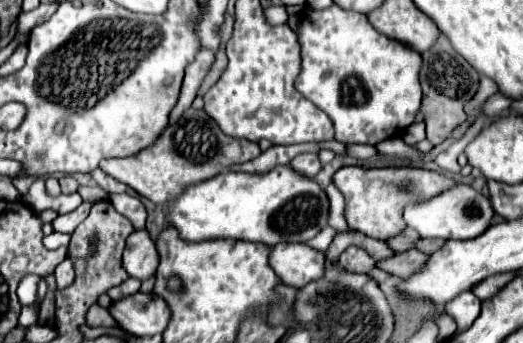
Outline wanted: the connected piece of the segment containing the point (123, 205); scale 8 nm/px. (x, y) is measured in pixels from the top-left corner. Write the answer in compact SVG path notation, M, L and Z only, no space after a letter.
M110 195L110 201L114 205L114 209L122 215L128 217L128 221L134 225L134 229L144 229L146 223L146 209L142 205L140 199L130 197L130 195Z

